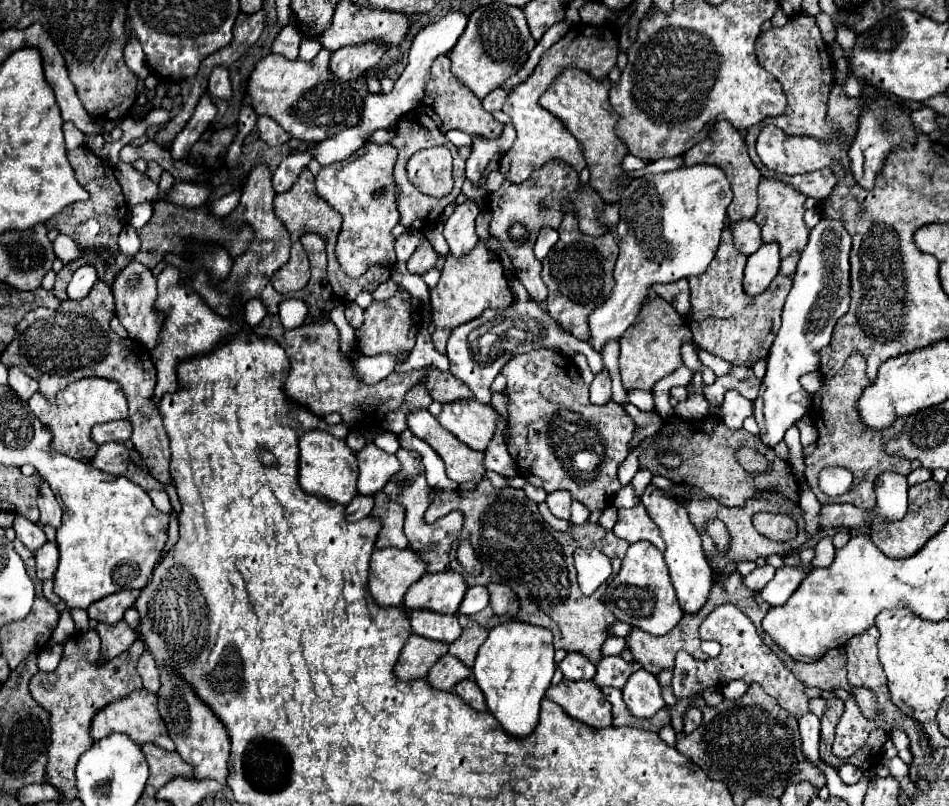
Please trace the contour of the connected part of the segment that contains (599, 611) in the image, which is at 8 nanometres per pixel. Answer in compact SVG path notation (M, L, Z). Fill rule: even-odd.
M482 479L476 491L462 491L462 489L436 491L434 501L426 509L424 521L434 523L436 519L444 517L448 511L460 511L464 515L464 529L460 535L462 535L462 539L470 539L472 547L476 549L478 559L482 561L482 575L478 575L478 577L468 575L468 577L464 577L466 583L468 585L484 585L484 581L506 583L510 589L514 589L514 593L518 595L518 601L520 601L520 613L516 617L512 617L514 621L548 627L548 617L550 617L558 625L558 631L554 633L554 647L556 649L578 651L578 653L584 653L590 661L598 663L600 661L600 647L608 637L606 627L614 621L614 615L606 609L606 605L602 601L594 601L594 595L590 595L590 597L582 595L578 581L576 581L576 569L574 569L572 553L580 545L596 547L606 557L610 557L612 567L620 567L622 557L624 557L630 543L614 537L612 531L604 531L600 527L600 523L590 523L590 521L586 521L582 525L570 525L570 529L566 533L556 531L540 517L536 503L530 501L522 489L508 489L508 487L498 489L488 479Z

